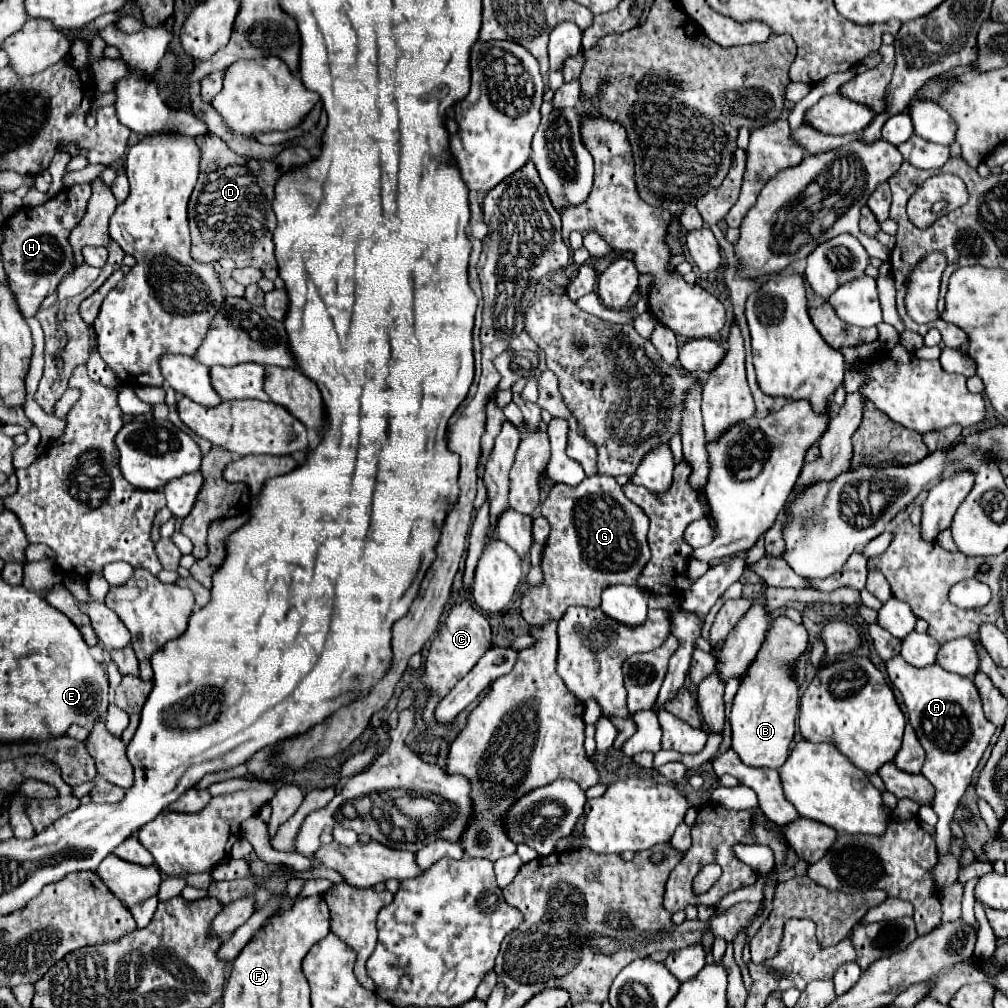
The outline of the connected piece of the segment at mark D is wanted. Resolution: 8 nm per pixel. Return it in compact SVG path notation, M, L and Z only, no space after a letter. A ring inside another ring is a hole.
M215 134L197 136L197 144L201 148L201 172L189 200L189 228L193 240L191 256L203 264L217 262L219 258L231 258L237 268L277 268L271 240L277 224L271 208L273 186L283 172L309 162L311 154L297 146L297 152L293 148L285 148L273 160L245 158L235 154ZM227 168L235 170L223 172Z

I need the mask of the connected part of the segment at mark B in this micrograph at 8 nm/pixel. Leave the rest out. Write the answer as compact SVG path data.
M777 616L765 632L765 642L757 654L757 660L753 660L743 674L731 706L729 722L733 730L733 750L739 754L743 764L757 768L779 768L787 760L799 710L799 682L795 668L797 660L807 650L807 628L787 616Z

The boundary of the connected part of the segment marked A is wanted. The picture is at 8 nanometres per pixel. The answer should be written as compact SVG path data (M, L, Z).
M893 656L885 662L891 684L901 692L909 722L915 728L915 734L925 750L925 764L921 774L935 786L933 810L939 816L937 822L937 852L943 856L949 852L951 830L949 822L953 820L953 812L961 796L965 794L971 776L987 750L991 736L995 734L995 724L987 720L979 692L971 678L957 676L953 672L945 672L939 664L931 664L925 668L913 668L901 656Z

